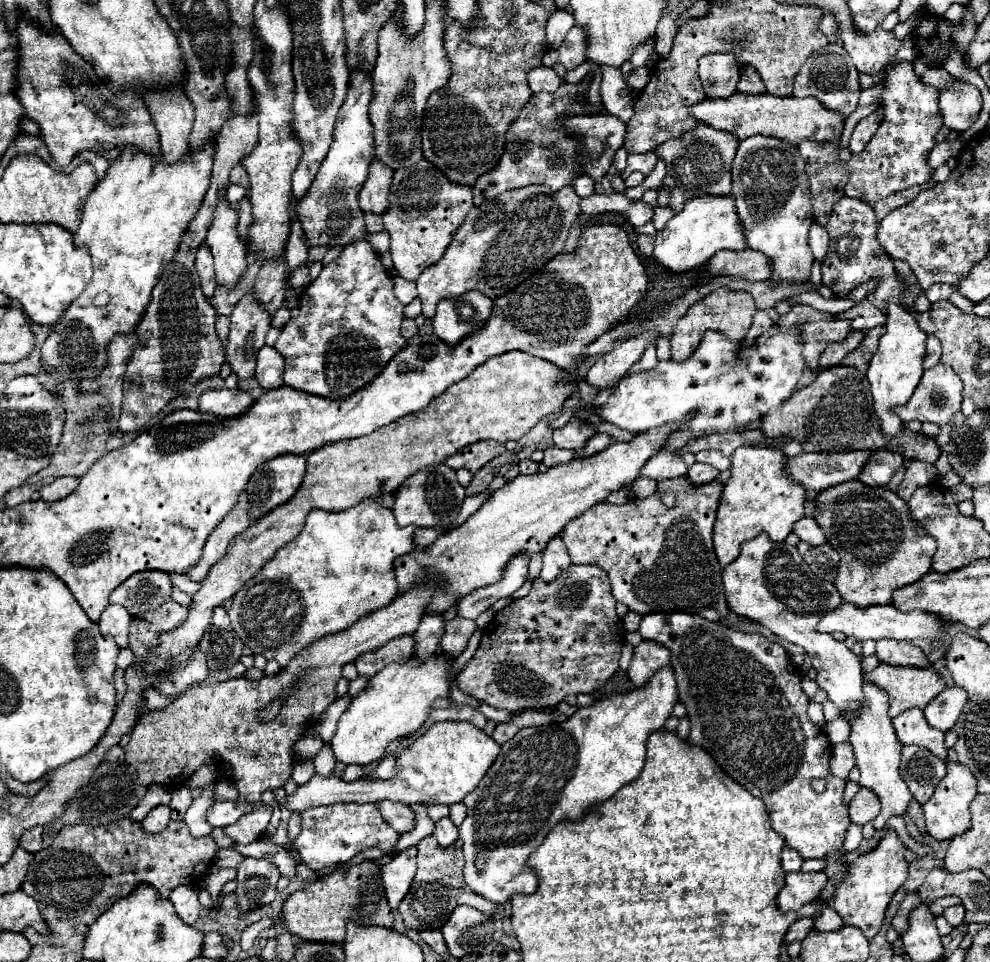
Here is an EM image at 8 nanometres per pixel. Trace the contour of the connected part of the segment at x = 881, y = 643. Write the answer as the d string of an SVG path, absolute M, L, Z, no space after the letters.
M878 640L876 656L880 662L892 664L892 666L928 666L930 664L926 654L912 642Z

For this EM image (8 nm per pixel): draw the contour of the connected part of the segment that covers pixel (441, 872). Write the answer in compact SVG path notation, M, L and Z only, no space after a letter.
M434 834L422 838L418 842L418 872L416 872L410 892L398 906L398 912L402 914L406 928L414 928L414 930L436 928L436 930L440 930L448 922L448 916L454 912L454 904L466 904L466 906L472 906L484 914L498 912L498 904L484 900L482 896L472 892L464 884L462 866L464 866L464 856L462 856L460 840L456 844L452 844L452 848L440 848L440 844L436 844Z

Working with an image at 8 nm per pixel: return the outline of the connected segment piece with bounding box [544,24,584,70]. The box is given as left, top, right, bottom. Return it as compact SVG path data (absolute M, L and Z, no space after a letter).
M572 26L566 34L564 42L556 50L548 50L544 54L544 64L554 66L556 62L562 62L566 70L578 66L584 62L584 32L580 32L580 26Z

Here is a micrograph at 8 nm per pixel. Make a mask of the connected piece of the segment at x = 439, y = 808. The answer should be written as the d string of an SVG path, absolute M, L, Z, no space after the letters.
M418 804L422 806L432 821L436 824L440 818L448 816L448 806L442 806L442 804Z

